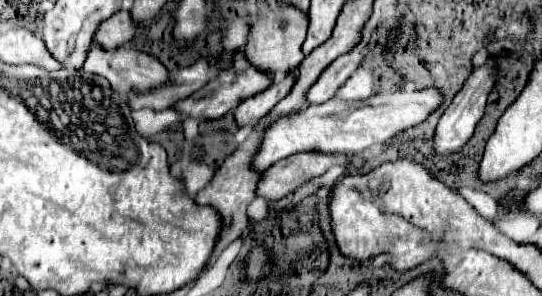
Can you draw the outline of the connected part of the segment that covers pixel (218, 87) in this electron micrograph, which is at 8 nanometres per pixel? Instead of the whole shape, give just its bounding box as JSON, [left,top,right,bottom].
[172,51,272,119]

